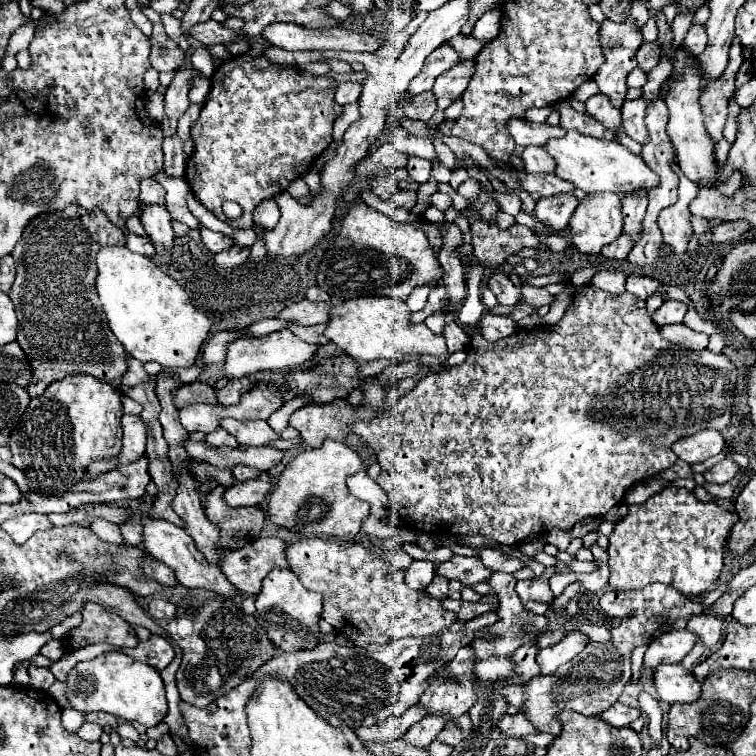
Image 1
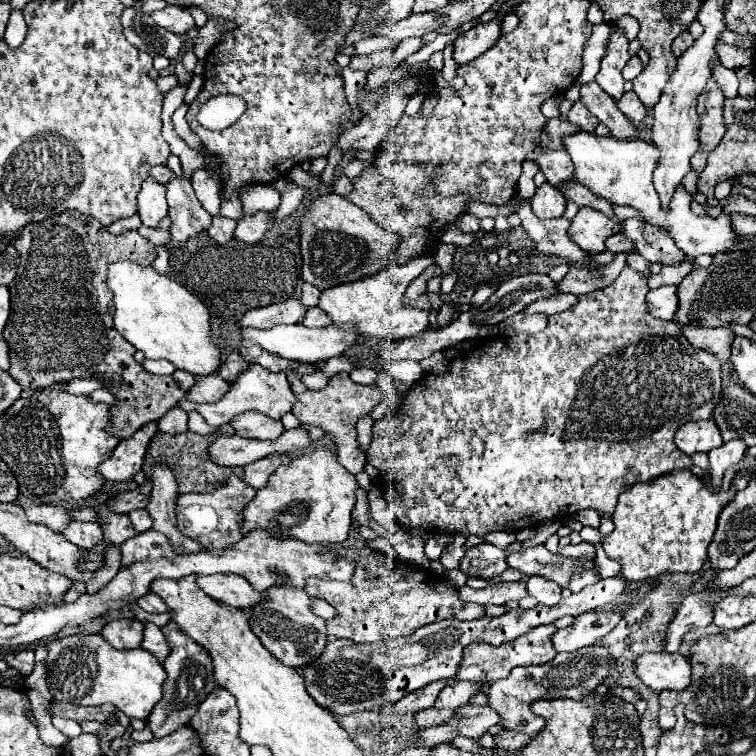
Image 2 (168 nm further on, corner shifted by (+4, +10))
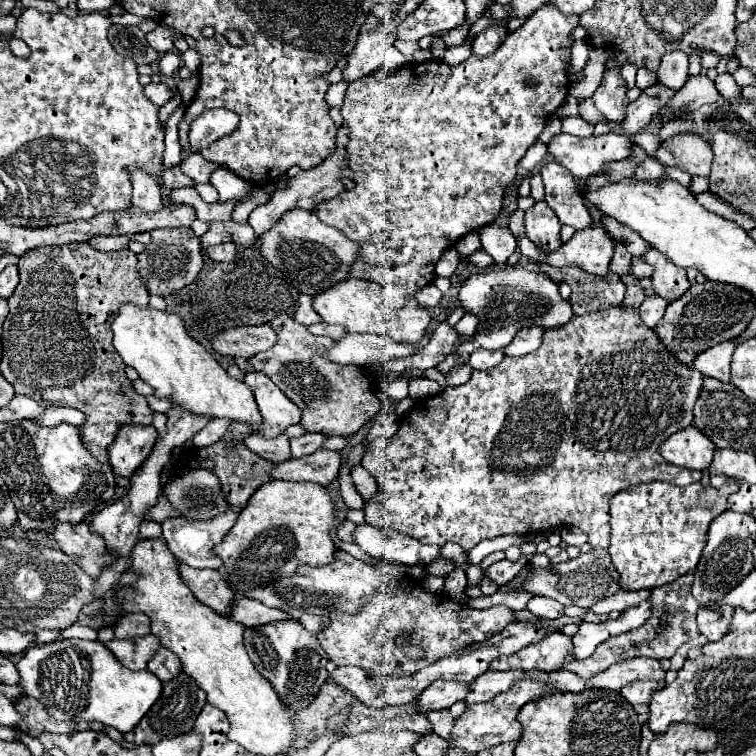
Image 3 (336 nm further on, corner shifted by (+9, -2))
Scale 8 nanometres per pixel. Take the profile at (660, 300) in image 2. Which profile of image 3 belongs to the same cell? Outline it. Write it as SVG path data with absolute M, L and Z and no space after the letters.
M648 296L642 306L640 306L640 316L642 316L642 322L648 326L648 328L654 328L664 312L666 312L666 306L668 306L668 300L662 298L662 296Z

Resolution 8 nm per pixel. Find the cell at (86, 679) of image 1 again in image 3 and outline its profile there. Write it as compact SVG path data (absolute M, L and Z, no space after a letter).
M58 640L54 644L44 644L38 648L38 644L30 646L26 650L26 656L16 664L20 676L22 676L22 688L28 696L40 700L44 708L52 714L52 718L58 720L96 720L106 726L116 728L118 732L126 734L132 732L138 722L144 718L144 714L150 710L150 706L160 698L162 682L150 672L150 670L128 670L122 664L114 660L114 654L102 644L102 642L90 642L90 640Z

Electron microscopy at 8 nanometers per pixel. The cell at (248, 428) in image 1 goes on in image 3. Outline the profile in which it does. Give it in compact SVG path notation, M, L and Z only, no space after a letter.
M250 434L246 436L244 444L258 456L270 460L270 462L284 462L290 458L290 446L288 446L288 436L286 434L280 434L272 440L266 440L264 436L260 434Z

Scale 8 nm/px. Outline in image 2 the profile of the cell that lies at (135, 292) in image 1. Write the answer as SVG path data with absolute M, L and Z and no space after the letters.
M129 260L115 262L109 266L107 284L115 296L115 328L119 330L119 334L123 334L123 338L127 338L129 344L133 344L139 352L143 352L145 358L169 360L175 368L185 370L193 376L209 376L219 372L221 350L211 338L209 308L197 296L193 296L187 288L183 288L175 280L169 280L163 274L157 274L153 266L143 268Z

